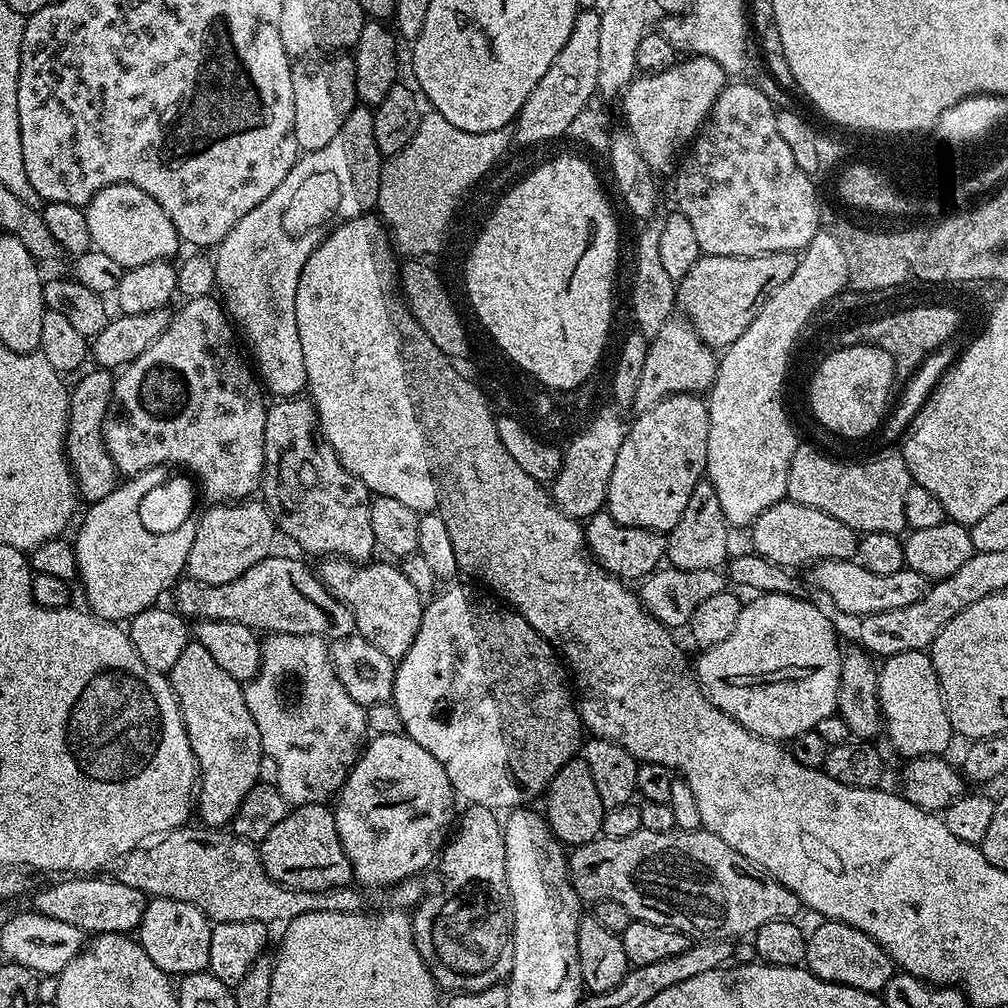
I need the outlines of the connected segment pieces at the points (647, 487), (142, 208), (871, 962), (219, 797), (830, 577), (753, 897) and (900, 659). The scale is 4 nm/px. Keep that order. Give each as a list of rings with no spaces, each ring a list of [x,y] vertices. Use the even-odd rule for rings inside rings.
[[[683,392],[667,396],[650,410],[639,413],[635,417],[629,432],[623,433],[618,446],[618,458],[614,462],[614,474],[610,474],[606,510],[622,526],[649,528],[665,534],[682,518],[682,510],[686,510],[686,502],[690,502],[690,494],[694,494],[694,486],[702,483],[708,463],[706,462],[706,446],[710,434],[710,418],[708,405],[699,395]]]
[[[111,184],[98,190],[84,213],[86,226],[90,226],[92,248],[114,258],[114,262],[126,270],[155,260],[171,261],[172,255],[182,248],[178,230],[174,230],[174,222],[170,222],[170,214],[166,214],[146,190],[138,190],[133,184]]]
[[[824,920],[813,932],[809,931],[807,937],[804,964],[809,972],[826,982],[880,994],[894,975],[894,965],[886,950],[882,950],[874,938],[862,934],[862,930],[854,926],[846,926],[837,920]]]
[[[189,642],[186,650],[178,654],[178,662],[174,662],[167,677],[180,704],[182,722],[196,759],[199,784],[194,808],[197,813],[200,811],[199,823],[219,829],[231,821],[242,798],[246,798],[261,779],[258,728],[254,726],[254,718],[250,718],[250,710],[246,710],[241,681],[230,678],[230,674],[214,662],[206,646]]]
[[[855,559],[851,560],[817,560],[811,565],[812,584],[820,592],[832,596],[832,604],[840,612],[845,612],[848,616],[863,618],[870,614],[882,614],[882,610],[902,610],[902,606],[911,606],[913,602],[918,602],[928,592],[930,582],[922,574],[918,574],[909,568],[897,570],[894,574],[874,574],[866,570]]]
[[[641,828],[626,838],[601,835],[585,844],[577,844],[568,856],[568,879],[581,901],[609,900],[626,906],[633,920],[650,922],[659,928],[673,928],[690,938],[735,941],[735,936],[751,937],[766,922],[796,920],[802,905],[798,894],[778,882],[762,868],[738,854],[734,846],[726,846],[718,834],[707,830],[693,832],[673,830],[654,834]]]
[[[922,651],[889,656],[879,665],[876,681],[882,732],[885,737],[888,735],[893,750],[908,760],[918,760],[921,756],[943,757],[954,741],[954,733],[931,655]]]

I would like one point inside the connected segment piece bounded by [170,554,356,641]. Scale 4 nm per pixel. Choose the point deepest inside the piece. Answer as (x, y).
(281, 595)

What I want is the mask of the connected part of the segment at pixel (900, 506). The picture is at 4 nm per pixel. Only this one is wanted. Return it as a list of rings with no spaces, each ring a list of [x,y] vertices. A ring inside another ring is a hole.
[[[804,442],[797,443],[794,458],[790,458],[787,499],[846,522],[858,534],[865,532],[903,533],[906,528],[906,490],[910,490],[912,475],[903,455],[880,456],[865,464],[847,464],[832,456],[823,456]]]

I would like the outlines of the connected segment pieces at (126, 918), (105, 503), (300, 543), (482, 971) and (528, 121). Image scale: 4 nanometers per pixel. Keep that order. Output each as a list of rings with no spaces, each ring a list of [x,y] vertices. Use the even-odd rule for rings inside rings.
[[[92,874],[87,878],[62,878],[58,884],[48,884],[33,891],[31,911],[46,918],[58,918],[58,922],[70,922],[70,926],[85,934],[132,934],[139,929],[142,914],[149,897],[134,886],[126,886],[119,878],[103,880],[103,875]]]
[[[160,468],[139,472],[138,475],[117,483],[116,489],[106,494],[102,502],[91,505],[87,509],[88,513],[85,514],[76,536],[74,535],[78,584],[84,587],[84,596],[88,599],[87,611],[100,620],[113,622],[131,620],[142,610],[153,607],[159,601],[156,599],[164,591],[165,595],[185,575],[190,546],[194,544],[196,520],[193,519],[188,524],[184,524],[180,532],[172,532],[172,536],[148,536],[148,532],[140,528],[140,520],[136,520],[136,504],[140,501],[140,496],[144,496],[144,492],[148,492],[148,488],[156,484],[156,480],[160,480]]]
[[[280,398],[269,407],[266,414],[266,454],[264,455],[264,478],[262,481],[262,500],[272,519],[275,520],[277,529],[284,532],[304,552],[319,558],[343,558],[353,562],[368,562],[373,559],[372,551],[377,551],[378,545],[374,538],[374,530],[370,527],[370,493],[367,486],[350,470],[342,466],[342,462],[334,454],[334,450],[326,442],[326,438],[320,433],[320,423],[316,417],[316,408],[308,398]]]
[[[477,804],[465,809],[461,816],[459,813],[458,823],[438,857],[440,881],[436,884],[436,892],[429,891],[410,916],[412,937],[422,962],[435,980],[437,989],[449,988],[452,994],[503,985],[514,966],[514,914],[506,874],[504,830],[493,809]]]
[[[581,9],[575,18],[566,45],[558,52],[550,69],[530,92],[514,121],[517,145],[548,144],[567,133],[574,117],[589,107],[598,89],[599,37],[601,16],[597,9]]]

